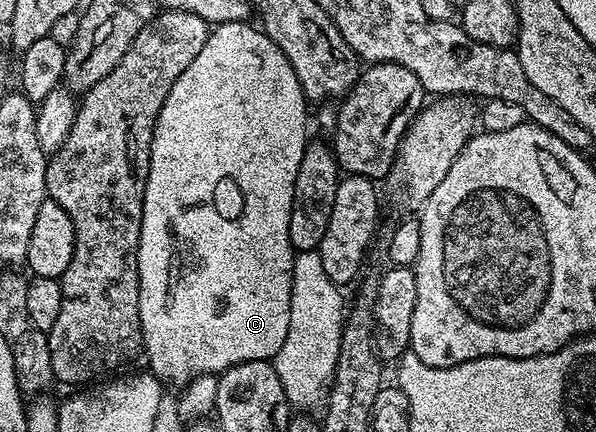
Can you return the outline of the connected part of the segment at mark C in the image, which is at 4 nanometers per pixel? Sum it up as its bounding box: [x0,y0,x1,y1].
[138,22,310,390]

